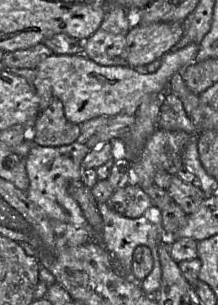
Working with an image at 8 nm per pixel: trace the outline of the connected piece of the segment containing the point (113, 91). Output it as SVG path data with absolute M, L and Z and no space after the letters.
M194 43L167 52L161 59L161 65L154 73L139 73L131 66L102 66L90 60L83 53L74 55L52 54L43 59L36 68L37 74L51 86L53 96L60 99L65 117L74 124L98 116L132 114L137 111L142 100L149 94L166 90L171 77L195 62L199 45Z

